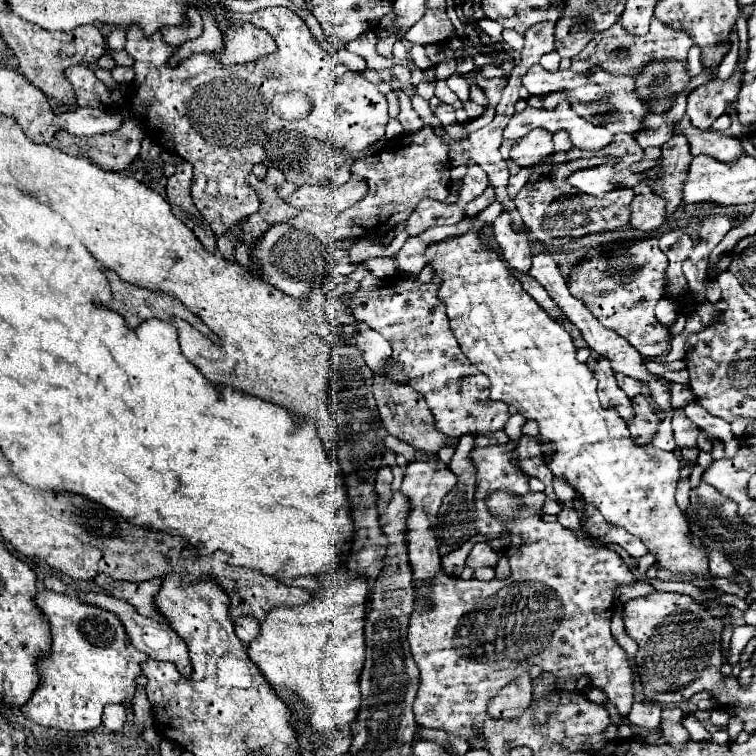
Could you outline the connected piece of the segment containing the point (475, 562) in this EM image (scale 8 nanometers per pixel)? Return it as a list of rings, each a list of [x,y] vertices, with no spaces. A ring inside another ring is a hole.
[[[477,543],[467,559],[467,565],[471,569],[477,569],[477,567],[495,567],[499,561],[499,555],[487,545],[487,543]]]

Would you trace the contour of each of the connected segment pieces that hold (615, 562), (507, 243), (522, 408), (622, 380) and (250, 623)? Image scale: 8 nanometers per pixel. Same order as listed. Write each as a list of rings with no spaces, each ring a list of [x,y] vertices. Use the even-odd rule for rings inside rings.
[[[510,440],[509,445],[503,445],[503,447],[501,447],[501,445],[499,445],[499,447],[491,447],[491,451],[489,451],[489,447],[485,447],[485,449],[473,449],[473,451],[471,451],[473,463],[477,465],[477,489],[475,489],[477,521],[475,521],[475,529],[477,529],[481,535],[487,535],[488,540],[499,537],[503,531],[509,533],[511,545],[509,545],[509,549],[507,549],[505,555],[507,555],[509,565],[511,565],[511,569],[513,569],[511,577],[505,579],[505,581],[497,581],[497,579],[491,579],[491,581],[467,579],[467,581],[465,581],[465,579],[461,579],[461,577],[449,577],[449,575],[445,575],[445,573],[439,573],[439,577],[433,579],[431,597],[429,597],[433,607],[427,609],[427,607],[423,605],[423,601],[415,601],[415,611],[413,611],[411,621],[409,621],[409,645],[411,645],[413,659],[415,659],[415,663],[417,663],[419,669],[421,669],[421,683],[419,683],[417,699],[415,699],[415,703],[413,703],[415,721],[417,721],[421,727],[443,729],[443,731],[447,731],[447,733],[459,733],[459,735],[467,737],[471,749],[483,749],[481,741],[477,741],[477,739],[473,737],[473,731],[471,731],[473,717],[479,715],[479,713],[485,713],[485,711],[487,711],[487,701],[489,701],[491,697],[495,697],[497,691],[499,691],[503,685],[507,685],[513,677],[519,677],[521,671],[527,671],[529,667],[539,667],[539,669],[543,669],[543,671],[553,673],[553,675],[559,677],[559,679],[561,679],[561,677],[567,677],[567,675],[571,675],[571,673],[575,673],[577,677],[581,677],[579,673],[591,673],[591,679],[593,679],[591,683],[597,685],[597,687],[601,687],[601,689],[607,693],[609,703],[613,703],[613,705],[619,709],[619,713],[621,713],[623,717],[627,717],[627,713],[629,713],[629,709],[631,709],[631,705],[633,705],[633,671],[631,671],[631,661],[629,661],[627,653],[625,653],[625,651],[617,645],[617,641],[613,639],[613,635],[611,635],[611,631],[609,631],[609,623],[611,623],[613,591],[615,591],[615,587],[635,583],[635,577],[633,577],[633,573],[627,569],[625,561],[623,561],[615,551],[605,549],[605,547],[597,549],[595,543],[585,543],[583,539],[579,539],[579,537],[575,535],[575,531],[569,531],[569,529],[565,529],[565,527],[559,525],[559,523],[545,523],[545,521],[541,519],[539,511],[543,506],[546,495],[544,492],[532,493],[528,486],[529,476],[524,474],[521,470],[513,469],[513,465],[511,465],[511,461],[509,461],[509,456],[512,456],[515,448],[516,443]],[[503,489],[505,489],[505,491],[510,490],[515,495],[521,495],[523,502],[523,508],[519,515],[517,515],[515,519],[509,519],[505,523],[499,521],[495,515],[487,515],[487,505],[485,505],[485,499],[487,499],[493,491]]]
[[[505,211],[495,219],[493,231],[509,269],[527,273],[531,269],[529,237],[521,237],[521,233],[513,233],[513,229],[509,229],[509,213]]]
[[[477,233],[447,239],[427,249],[435,273],[445,281],[439,287],[439,297],[447,305],[451,329],[467,355],[467,359],[491,381],[491,399],[507,401],[517,407],[525,419],[533,419],[539,425],[537,441],[551,445],[553,455],[547,467],[555,477],[569,483],[587,503],[593,503],[605,521],[617,527],[625,527],[631,535],[637,535],[649,553],[655,555],[655,563],[675,575],[691,575],[691,583],[703,593],[713,591],[713,575],[709,573],[709,555],[705,547],[695,547],[689,533],[687,519],[675,503],[675,489],[679,481],[681,463],[675,453],[661,451],[653,445],[639,447],[631,439],[625,419],[613,407],[603,407],[597,397],[597,379],[589,365],[577,361],[577,349],[571,335],[549,317],[537,301],[521,287],[521,283],[509,273],[505,261],[491,251]]]
[[[615,373],[615,377],[617,377],[617,385],[619,385],[629,397],[635,397],[635,395],[639,395],[639,393],[643,391],[641,381],[637,381],[637,379],[633,379],[633,377],[625,377],[623,373]]]
[[[241,617],[235,621],[235,633],[243,643],[251,643],[259,635],[259,623],[251,617]]]

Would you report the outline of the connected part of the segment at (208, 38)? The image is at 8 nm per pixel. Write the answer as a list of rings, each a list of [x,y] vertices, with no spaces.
[[[203,13],[203,35],[197,39],[191,39],[187,43],[181,43],[177,47],[177,53],[167,61],[167,65],[175,67],[183,59],[187,59],[193,53],[203,53],[203,51],[217,51],[223,47],[223,36],[219,31],[213,17],[209,13]]]

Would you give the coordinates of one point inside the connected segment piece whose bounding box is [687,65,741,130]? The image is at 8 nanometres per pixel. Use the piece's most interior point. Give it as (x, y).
(706, 103)

